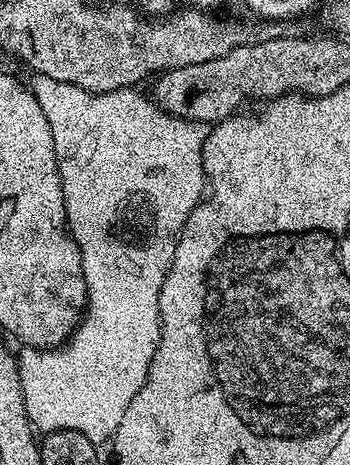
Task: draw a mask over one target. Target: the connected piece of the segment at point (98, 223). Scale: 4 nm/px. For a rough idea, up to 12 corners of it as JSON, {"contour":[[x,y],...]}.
{"contour":[[35,75],[86,306],[18,356],[39,433],[148,378],[207,125]]}

